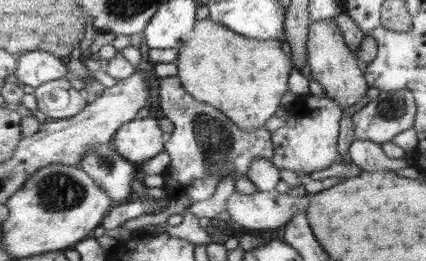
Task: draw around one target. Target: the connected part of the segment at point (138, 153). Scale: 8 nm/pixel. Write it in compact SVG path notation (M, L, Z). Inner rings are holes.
M135 119L116 132L111 141L116 153L130 163L152 159L163 152L163 129L156 119Z

